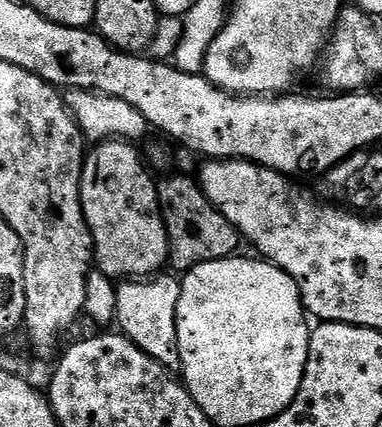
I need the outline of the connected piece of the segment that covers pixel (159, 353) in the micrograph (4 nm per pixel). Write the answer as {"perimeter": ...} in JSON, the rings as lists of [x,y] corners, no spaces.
{"perimeter":[[[159,273],[154,277],[143,277],[138,281],[123,281],[115,288],[117,313],[115,323],[118,330],[141,353],[153,357],[162,367],[179,367],[179,346],[177,345],[177,301],[181,297],[180,280],[174,274]]]}

